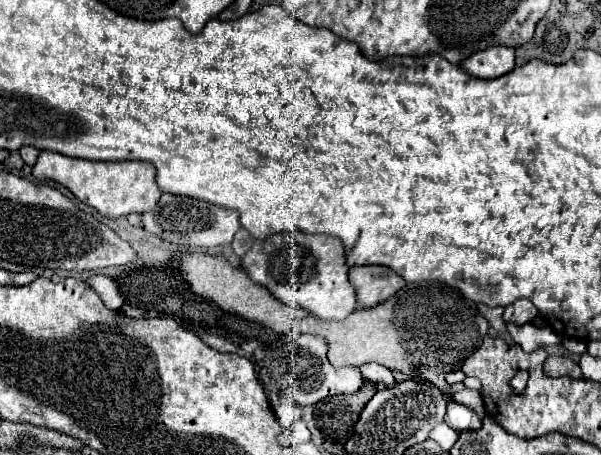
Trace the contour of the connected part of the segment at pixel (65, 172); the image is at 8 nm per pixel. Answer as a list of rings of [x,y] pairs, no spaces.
[[[42,151],[32,175],[40,181],[54,179],[68,187],[76,199],[94,207],[106,217],[122,217],[128,213],[146,213],[154,209],[162,191],[156,185],[156,167],[148,161],[86,161],[76,157],[66,157],[54,151]]]

